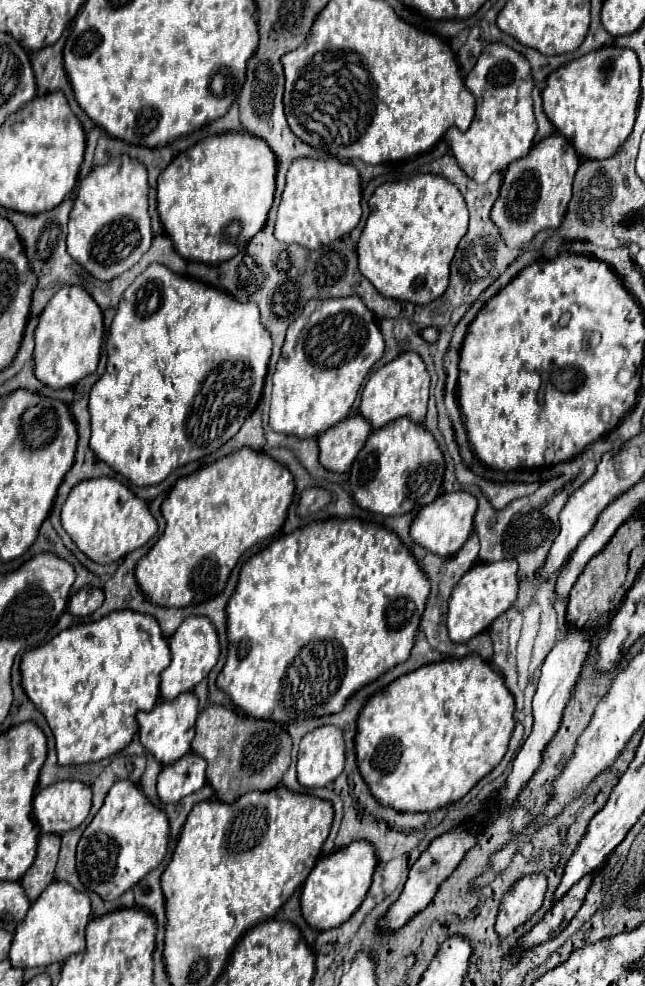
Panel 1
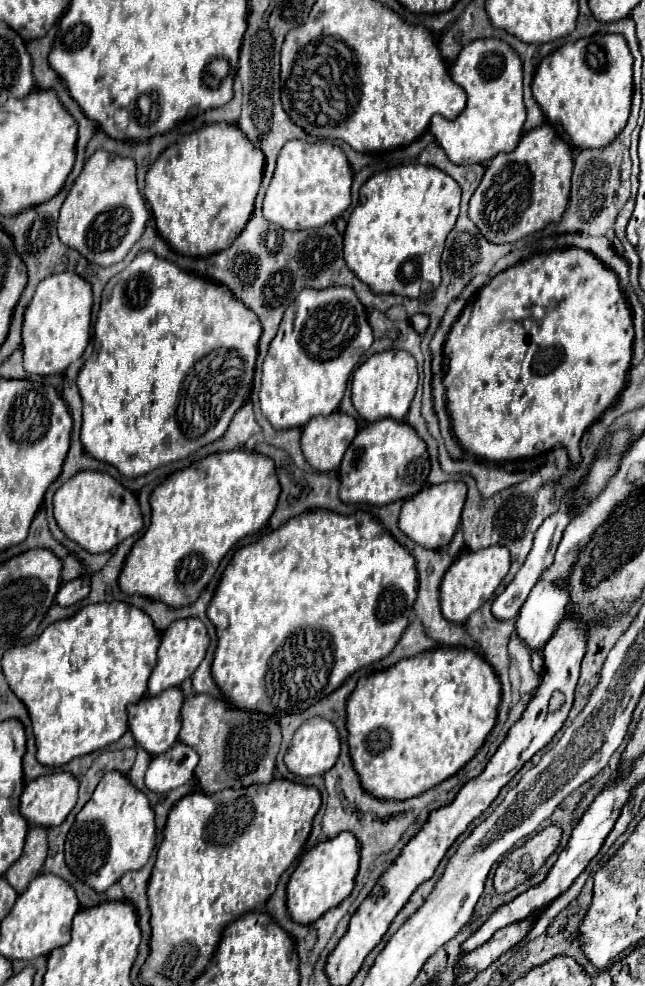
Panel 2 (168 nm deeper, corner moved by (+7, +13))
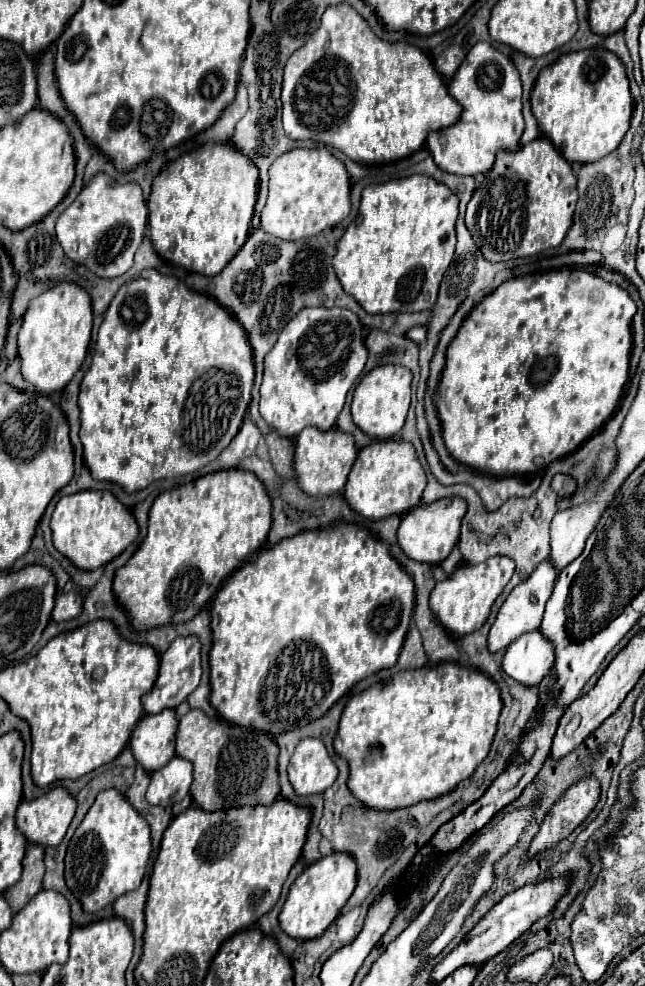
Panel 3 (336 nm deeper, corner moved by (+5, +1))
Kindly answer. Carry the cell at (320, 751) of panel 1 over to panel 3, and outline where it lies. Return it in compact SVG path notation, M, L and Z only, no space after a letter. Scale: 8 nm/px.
M304 738L288 766L290 784L298 796L322 794L338 776L338 768L320 740Z

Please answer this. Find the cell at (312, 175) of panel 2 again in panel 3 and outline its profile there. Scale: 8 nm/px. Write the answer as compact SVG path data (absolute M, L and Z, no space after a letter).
M294 148L270 166L270 194L260 216L266 234L300 240L334 228L350 214L350 176L344 164L326 148Z

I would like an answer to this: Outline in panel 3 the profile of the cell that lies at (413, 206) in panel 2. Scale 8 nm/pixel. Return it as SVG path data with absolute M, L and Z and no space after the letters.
M410 176L386 184L372 184L362 190L358 218L342 234L336 254L334 272L346 294L354 296L358 304L370 314L390 312L422 312L432 310L436 304L440 280L452 262L456 232L454 220L458 216L458 198L444 184L426 180L424 176Z

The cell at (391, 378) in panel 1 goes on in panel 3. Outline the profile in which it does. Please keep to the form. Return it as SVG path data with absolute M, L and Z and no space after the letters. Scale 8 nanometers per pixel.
M384 364L368 372L354 390L352 400L352 420L354 424L372 438L394 438L406 420L406 412L410 406L410 382L412 372L402 366Z

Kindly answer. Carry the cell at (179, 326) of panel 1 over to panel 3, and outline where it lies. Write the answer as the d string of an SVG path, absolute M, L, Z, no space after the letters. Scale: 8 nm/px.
M146 270L138 278L126 282L116 296L112 298L104 320L98 330L98 340L94 348L92 366L86 372L82 384L80 384L80 442L84 446L84 460L96 480L118 484L124 492L136 492L146 488L154 480L162 478L176 478L184 474L192 474L200 470L202 466L210 464L220 456L220 452L230 444L230 440L238 434L238 428L246 416L248 404L250 404L250 390L254 380L254 360L250 352L250 344L246 344L246 332L242 332L242 326L230 312L226 312L214 298L208 298L204 294L198 294L184 286L184 282L176 280L174 276L162 276L160 272Z

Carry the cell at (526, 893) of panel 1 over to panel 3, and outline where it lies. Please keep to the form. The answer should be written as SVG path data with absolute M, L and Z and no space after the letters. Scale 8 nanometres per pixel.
M586 776L572 784L548 810L540 824L540 832L532 840L530 856L544 852L562 838L566 838L596 806L600 796L600 782L596 776Z

